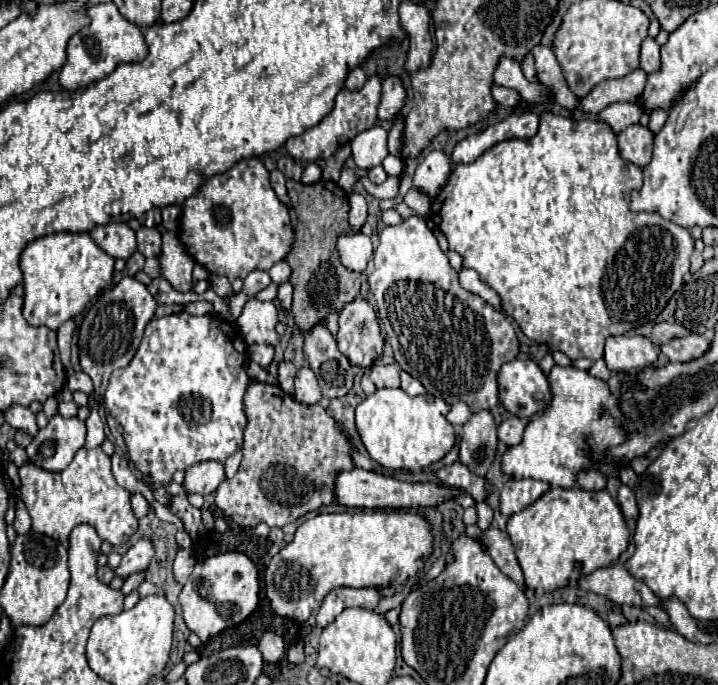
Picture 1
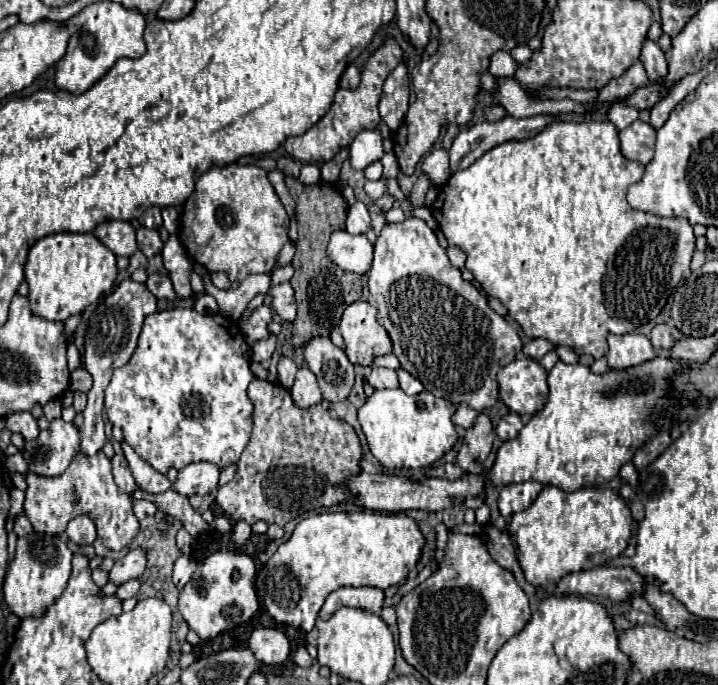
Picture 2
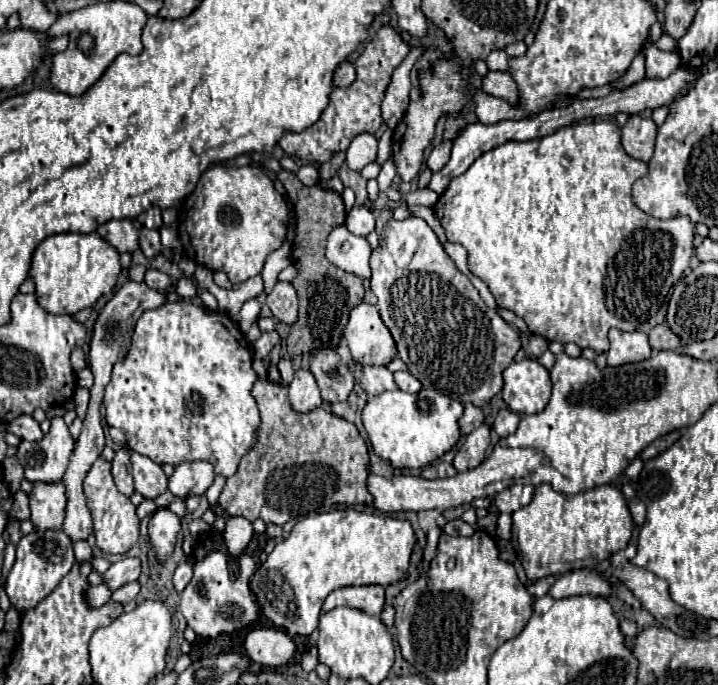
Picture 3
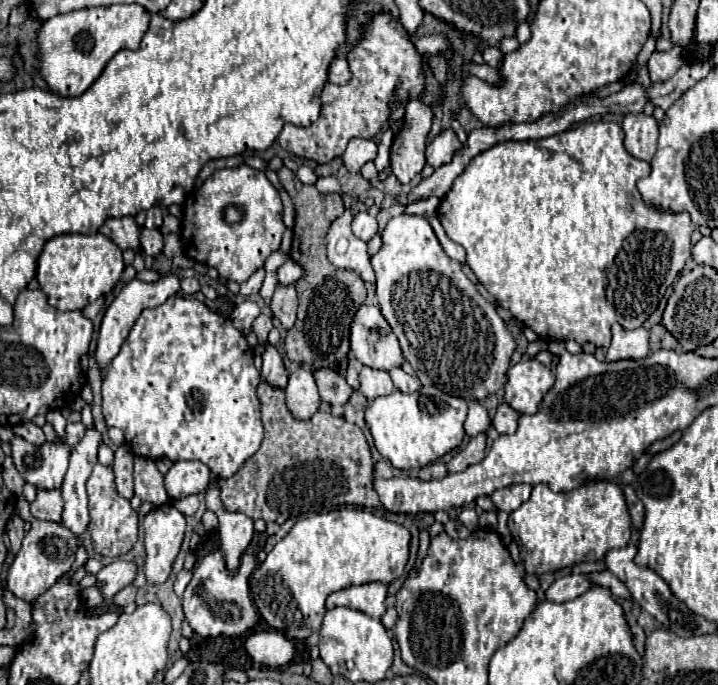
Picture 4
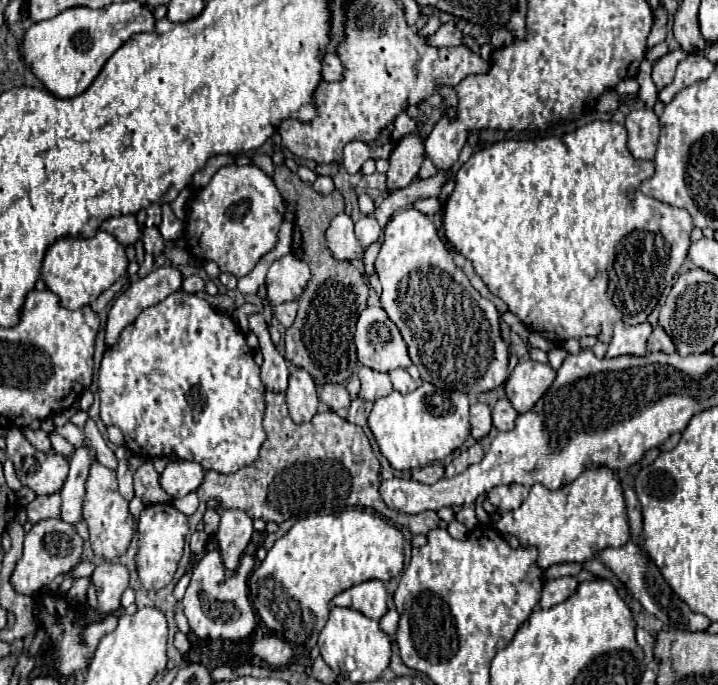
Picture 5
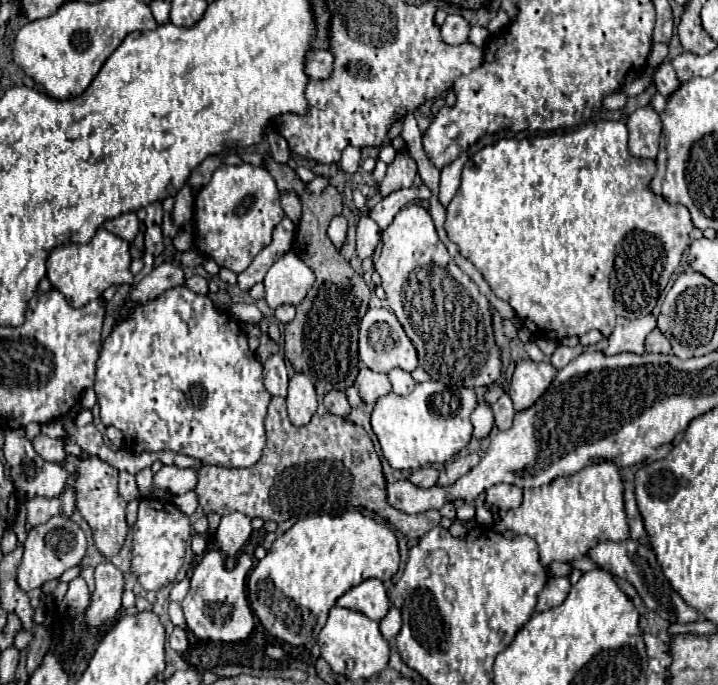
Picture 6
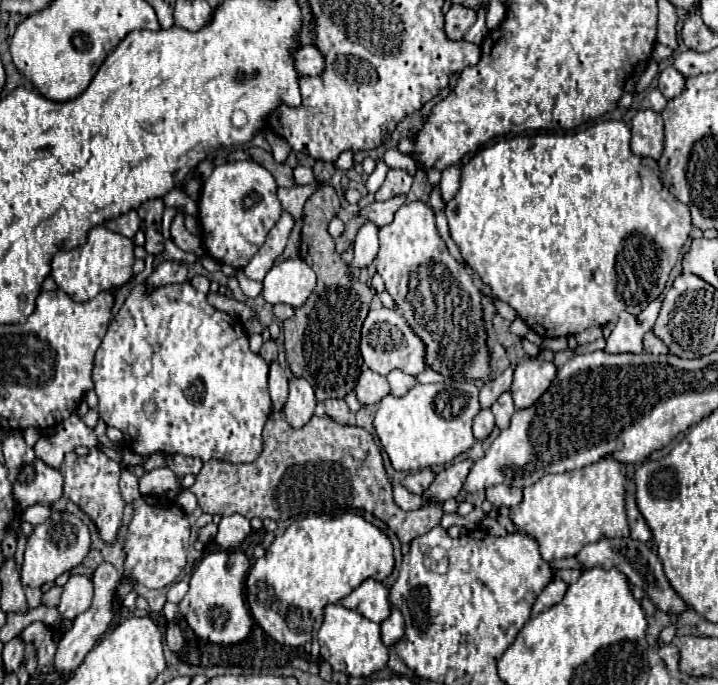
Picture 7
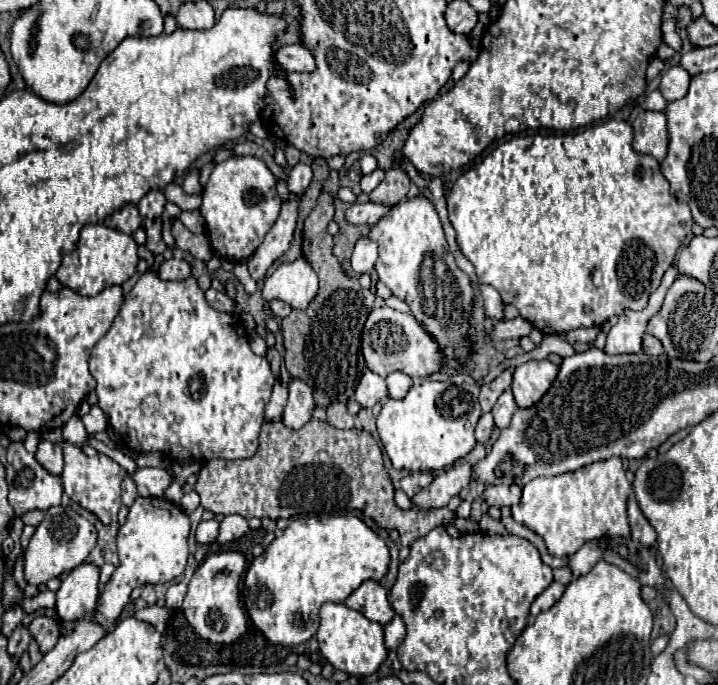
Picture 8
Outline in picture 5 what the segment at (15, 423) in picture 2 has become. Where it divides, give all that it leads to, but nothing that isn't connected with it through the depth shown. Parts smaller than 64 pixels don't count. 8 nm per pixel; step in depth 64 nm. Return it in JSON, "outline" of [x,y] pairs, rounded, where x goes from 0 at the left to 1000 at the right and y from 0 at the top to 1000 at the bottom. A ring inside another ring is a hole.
{"outline":[[[36,625],[36,628],[33,628],[33,634],[36,634],[36,639],[42,642],[42,648],[47,648],[47,654],[53,654],[56,660],[70,660],[70,657],[72,657],[72,648],[70,648],[70,642],[67,642],[67,634],[64,634],[64,631]]]}

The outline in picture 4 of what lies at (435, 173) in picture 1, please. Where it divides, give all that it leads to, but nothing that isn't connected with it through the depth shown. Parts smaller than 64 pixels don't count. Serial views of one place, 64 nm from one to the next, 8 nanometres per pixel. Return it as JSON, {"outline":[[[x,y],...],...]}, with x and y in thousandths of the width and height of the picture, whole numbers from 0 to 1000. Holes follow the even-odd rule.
{"outline":[[[630,187],[616,190],[596,213],[593,213],[593,236],[604,245],[630,236],[632,225],[643,216],[643,207],[638,204],[635,193]]]}

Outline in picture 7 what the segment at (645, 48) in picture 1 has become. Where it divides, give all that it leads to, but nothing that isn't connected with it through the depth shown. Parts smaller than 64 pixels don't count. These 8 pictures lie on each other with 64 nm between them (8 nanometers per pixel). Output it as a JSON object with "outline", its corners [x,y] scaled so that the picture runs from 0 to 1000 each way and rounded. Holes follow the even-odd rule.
{"outline":[[[930,96],[919,105],[916,111],[916,131],[930,143],[942,143],[953,134],[953,123],[955,123],[955,114],[939,99],[939,96]]]}

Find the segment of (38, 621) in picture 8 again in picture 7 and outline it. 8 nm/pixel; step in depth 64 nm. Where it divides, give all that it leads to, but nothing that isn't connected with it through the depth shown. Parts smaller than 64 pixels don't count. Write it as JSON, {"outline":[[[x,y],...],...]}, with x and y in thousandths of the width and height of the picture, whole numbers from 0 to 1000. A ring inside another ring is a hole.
{"outline":[[[45,908],[28,928],[36,928],[36,937],[47,937],[53,949],[53,975],[58,975],[58,969],[64,969],[70,958],[75,958],[78,952],[75,923],[61,908]]]}

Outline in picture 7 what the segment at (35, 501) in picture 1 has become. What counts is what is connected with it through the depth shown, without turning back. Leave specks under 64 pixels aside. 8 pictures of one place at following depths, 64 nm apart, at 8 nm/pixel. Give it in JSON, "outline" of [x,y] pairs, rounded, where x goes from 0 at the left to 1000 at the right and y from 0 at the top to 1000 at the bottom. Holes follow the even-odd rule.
{"outline":[[[128,657],[123,666],[109,666],[106,660],[95,660],[89,669],[89,680],[84,683],[92,707],[92,718],[100,715],[100,733],[109,736],[136,768],[142,788],[156,791],[167,774],[167,759],[170,759],[170,745],[175,733],[167,724],[164,701],[167,701],[167,677],[153,672],[148,663],[139,657]],[[100,707],[100,712],[95,712]],[[47,736],[47,739],[42,739],[39,745],[33,745],[33,750],[31,750],[31,759],[42,762],[45,768],[53,768],[53,765],[58,765],[58,762],[61,762],[61,759],[70,753],[70,747],[72,747],[72,742],[70,742],[70,739]]]}

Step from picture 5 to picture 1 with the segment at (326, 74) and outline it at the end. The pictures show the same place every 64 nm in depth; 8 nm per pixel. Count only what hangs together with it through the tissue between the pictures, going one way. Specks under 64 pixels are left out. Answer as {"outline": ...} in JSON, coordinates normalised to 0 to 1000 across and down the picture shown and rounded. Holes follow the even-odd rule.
{"outline":[[[490,99],[482,111],[482,120],[479,120],[479,128],[482,131],[501,131],[504,123],[510,120],[510,108],[504,105],[504,99]]]}

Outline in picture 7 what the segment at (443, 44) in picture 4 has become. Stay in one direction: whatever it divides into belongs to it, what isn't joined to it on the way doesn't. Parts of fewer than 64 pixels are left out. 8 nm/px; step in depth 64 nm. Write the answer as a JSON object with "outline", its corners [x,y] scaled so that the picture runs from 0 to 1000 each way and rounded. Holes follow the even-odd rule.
{"outline":[[[635,6],[621,18],[621,50],[630,58],[643,58],[660,32],[663,32],[663,18],[657,12]]]}

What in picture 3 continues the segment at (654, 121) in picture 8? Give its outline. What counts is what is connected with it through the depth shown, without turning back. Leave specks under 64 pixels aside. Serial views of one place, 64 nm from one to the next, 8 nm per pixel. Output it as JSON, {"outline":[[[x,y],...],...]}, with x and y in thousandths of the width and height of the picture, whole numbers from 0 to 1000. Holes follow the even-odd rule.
{"outline":[[[880,166],[866,184],[866,213],[872,225],[886,234],[903,236],[911,225],[914,207],[914,181],[905,172],[894,172],[891,166]]]}

